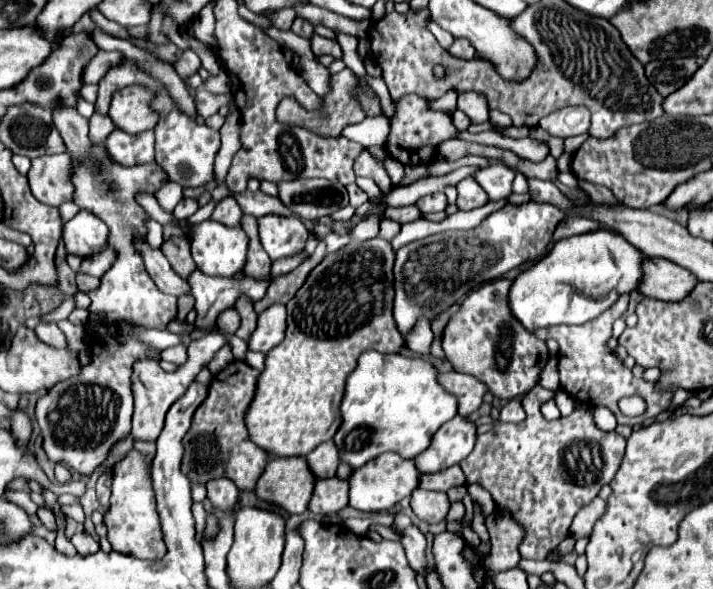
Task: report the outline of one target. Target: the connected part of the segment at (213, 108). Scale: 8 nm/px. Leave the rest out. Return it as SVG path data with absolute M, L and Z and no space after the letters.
M197 88L194 101L199 116L203 116L203 118L209 118L209 116L215 114L223 104L227 104L225 94L223 94L223 96L213 96L213 94L205 92L203 88Z

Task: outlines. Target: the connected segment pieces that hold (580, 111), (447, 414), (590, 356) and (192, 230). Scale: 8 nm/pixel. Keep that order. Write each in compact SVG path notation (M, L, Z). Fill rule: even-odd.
M569 106L541 118L539 126L557 138L579 136L589 130L589 110L585 106Z
M367 350L359 356L357 368L347 378L339 410L343 422L333 442L339 450L339 460L355 470L383 452L397 452L405 456L405 460L421 454L429 446L431 436L439 430L439 426L457 414L457 400L439 386L437 370L429 362L421 358L405 358L399 354L379 354L375 350Z
M621 296L621 300L617 300L617 304L613 304L613 308L609 308L609 312L603 312L601 316L597 316L597 320L591 320L589 324L579 324L579 326L551 326L545 330L537 330L535 334L539 338L553 338L559 344L559 376L561 376L561 388L577 402L583 402L587 406L605 406L609 408L615 416L619 424L641 424L647 418L655 418L661 410L667 408L673 390L669 392L657 392L653 388L653 382L645 382L641 378L633 378L631 370L625 368L607 348L605 342L611 336L611 326L617 318L621 318L627 310L629 304L629 296ZM639 394L645 402L647 402L647 410L643 416L639 418L627 418L619 412L617 408L617 400L623 396L633 396Z
M203 220L199 224L185 222L189 228L191 254L197 268L207 276L227 276L231 278L235 272L243 270L245 254L247 254L247 236L241 228L229 228L225 224L217 224L213 220Z

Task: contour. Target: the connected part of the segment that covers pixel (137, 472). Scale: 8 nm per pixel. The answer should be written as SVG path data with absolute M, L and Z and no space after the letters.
M137 450L129 452L127 458L115 466L113 494L111 494L111 506L105 514L105 526L109 530L107 538L113 550L121 554L129 554L135 558L145 558L145 560L159 560L167 552L163 544L163 536L161 536L159 516L155 510L151 466L145 460L145 456L141 456Z

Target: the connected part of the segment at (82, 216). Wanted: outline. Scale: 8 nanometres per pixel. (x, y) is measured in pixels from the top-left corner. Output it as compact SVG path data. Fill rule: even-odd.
M79 210L79 214L63 226L63 242L69 254L91 256L109 248L109 228L89 210Z

